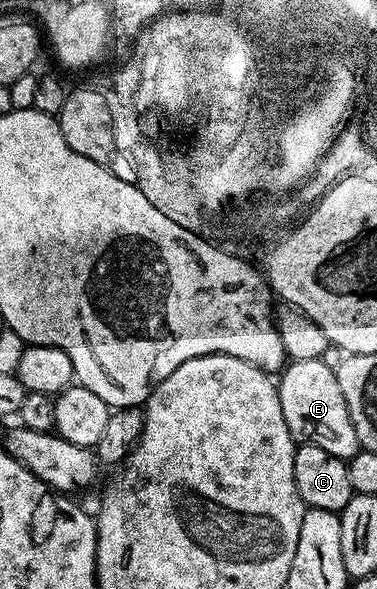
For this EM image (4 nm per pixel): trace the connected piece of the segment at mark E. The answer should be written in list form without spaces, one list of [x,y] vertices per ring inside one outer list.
[[[319,359],[319,360],[315,360],[315,361],[295,361],[295,360],[293,360],[291,363],[285,364],[282,372],[279,374],[279,377],[278,377],[280,402],[282,403],[282,416],[286,418],[286,427],[290,427],[290,435],[292,436],[293,441],[295,441],[297,443],[303,443],[306,445],[313,445],[314,447],[322,447],[322,451],[330,451],[330,455],[334,455],[338,459],[342,459],[343,461],[347,462],[350,458],[352,458],[352,456],[355,453],[361,452],[360,440],[358,439],[358,431],[354,431],[354,423],[350,419],[350,407],[346,407],[346,399],[342,399],[342,387],[338,387],[338,379],[336,378],[335,368],[333,368],[333,366],[331,364],[328,366],[326,362],[327,362],[327,360],[324,360],[324,359]]]

